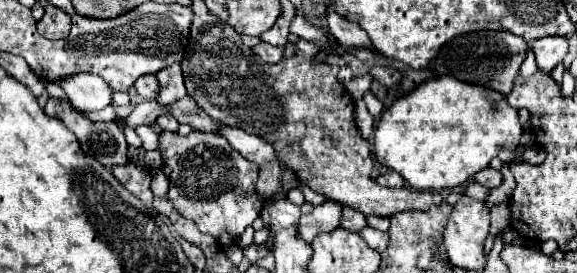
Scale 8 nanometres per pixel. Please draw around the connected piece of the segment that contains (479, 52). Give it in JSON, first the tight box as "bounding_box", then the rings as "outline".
{"bounding_box":[434,31,528,95],"outline":[[[474,31],[462,33],[450,39],[434,59],[434,69],[438,75],[450,75],[460,81],[474,85],[488,85],[498,93],[508,95],[512,91],[512,81],[526,57],[528,43],[510,31]]]}

